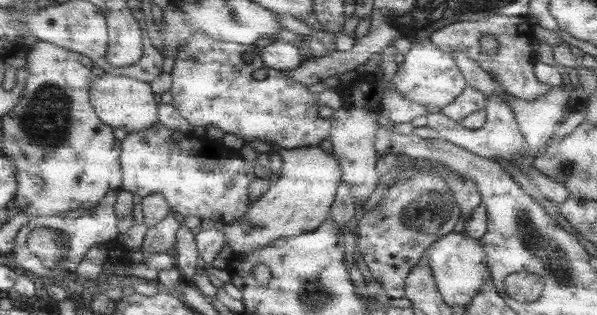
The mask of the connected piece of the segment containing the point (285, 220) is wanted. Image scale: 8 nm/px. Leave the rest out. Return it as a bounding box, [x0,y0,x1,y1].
[222,146,342,258]

